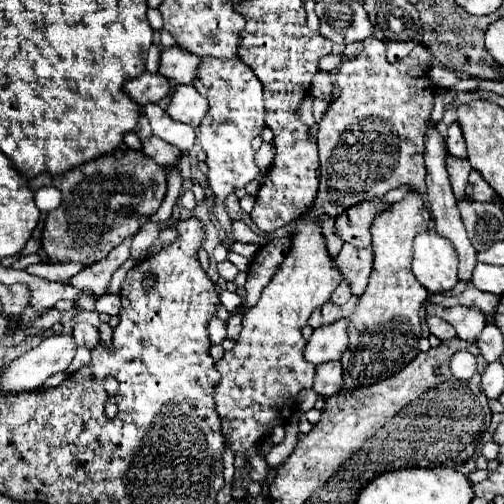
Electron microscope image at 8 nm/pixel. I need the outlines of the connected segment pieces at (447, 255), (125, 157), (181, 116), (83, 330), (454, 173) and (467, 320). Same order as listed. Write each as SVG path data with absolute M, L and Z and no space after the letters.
M425 231L413 241L413 273L429 293L443 293L455 287L457 251L447 237L435 231Z
M121 147L115 155L105 155L103 159L95 159L77 167L75 171L67 171L53 179L53 187L57 187L63 195L61 205L47 213L45 229L43 229L43 249L51 263L79 263L79 265L93 265L109 255L125 237L135 235L139 231L139 215L153 215L167 191L167 177L165 171L153 161L147 159L141 151L133 151L129 147Z
M179 85L177 91L171 97L171 103L167 107L167 113L181 123L187 123L191 127L199 127L199 123L203 121L203 117L209 111L209 103L207 99L195 89L195 87L187 87L187 85Z
M79 323L73 329L73 337L79 345L85 345L91 349L91 347L95 347L95 343L99 343L99 329L89 323Z
M449 155L447 157L447 171L449 171L449 177L451 177L451 187L453 187L453 193L457 199L463 199L465 197L465 185L467 185L467 175L471 171L471 165L467 159L461 159L461 157L453 157Z
M427 305L425 307L427 315L437 315L457 329L457 337L475 343L477 335L485 327L485 317L481 311L469 309L469 307L441 307L441 305Z

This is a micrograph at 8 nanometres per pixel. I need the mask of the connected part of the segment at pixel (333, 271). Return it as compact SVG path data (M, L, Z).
M317 217L305 219L297 223L295 233L291 237L293 245L285 261L281 263L277 275L271 279L271 283L263 289L263 295L259 303L243 313L243 331L231 351L225 351L225 355L215 363L215 369L219 371L221 379L213 387L213 399L215 399L215 409L221 419L221 433L225 439L225 445L233 451L233 455L243 455L249 457L251 453L257 451L257 445L261 445L277 425L285 425L289 419L289 413L295 411L297 407L297 393L301 389L309 389L313 385L315 377L315 365L305 361L303 351L307 341L301 335L301 329L307 325L309 315L321 307L335 287L339 285L339 269L333 265L331 255L327 253L325 237L323 231L317 223Z

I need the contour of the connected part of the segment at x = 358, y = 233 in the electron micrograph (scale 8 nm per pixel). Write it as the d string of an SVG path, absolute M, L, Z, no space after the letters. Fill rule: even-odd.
M367 199L335 217L335 233L345 243L353 247L369 247L371 245L371 225L377 215L387 211L391 205L383 199Z

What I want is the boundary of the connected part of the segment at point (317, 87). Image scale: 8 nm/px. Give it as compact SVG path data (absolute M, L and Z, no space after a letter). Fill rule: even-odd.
M319 71L317 77L313 79L311 85L311 95L313 97L323 97L327 103L331 103L331 95L333 95L333 83L331 83L331 75L325 71Z

